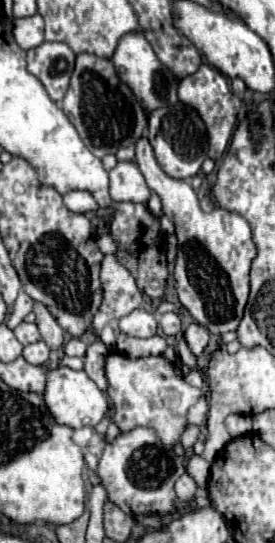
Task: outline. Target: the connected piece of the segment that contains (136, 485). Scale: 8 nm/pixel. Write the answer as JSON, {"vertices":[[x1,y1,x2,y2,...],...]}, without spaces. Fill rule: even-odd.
{"vertices":[[134,428,116,436,106,448,96,470,100,482,114,502,126,514,170,514,174,504,174,482,184,474,182,458,166,448,150,428]]}

